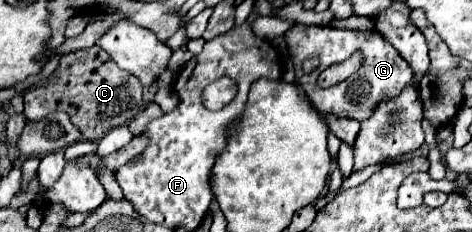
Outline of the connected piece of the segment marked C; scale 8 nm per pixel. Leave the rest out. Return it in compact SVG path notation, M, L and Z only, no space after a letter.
M101 46L83 48L77 52L69 52L61 58L57 70L59 80L49 86L37 86L31 88L25 98L25 118L31 122L37 122L53 112L67 112L71 122L77 126L77 130L83 134L85 140L101 140L109 130L117 126L127 126L129 120L137 116L143 104L143 86L139 80L121 70L111 56L101 50Z

